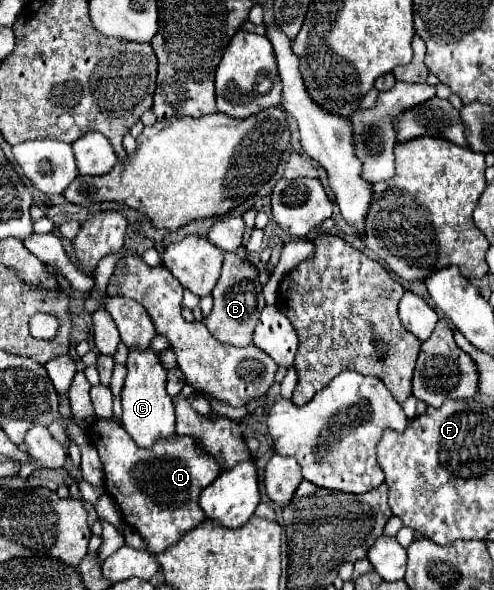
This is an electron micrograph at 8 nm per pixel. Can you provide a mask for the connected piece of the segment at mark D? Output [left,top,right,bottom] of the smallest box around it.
[88,417,220,551]

